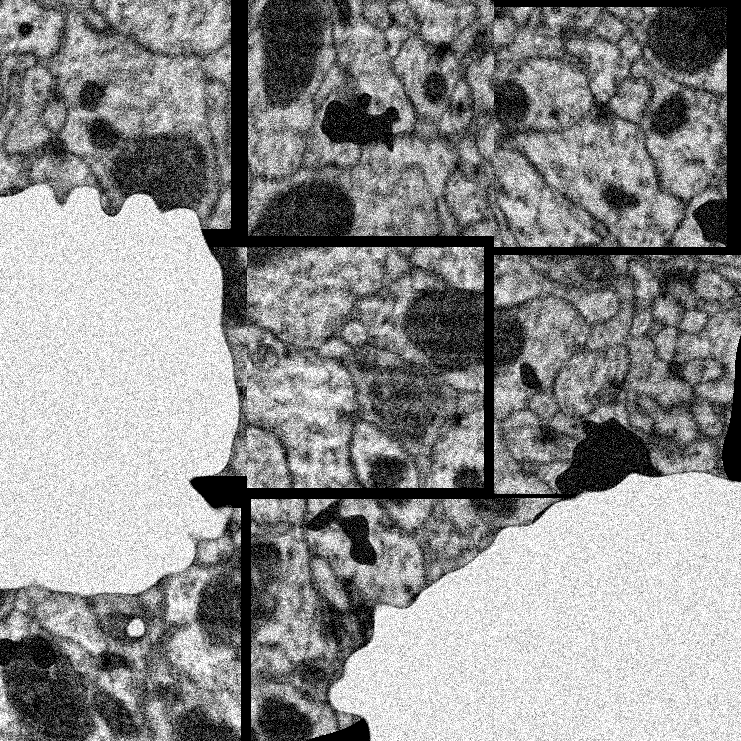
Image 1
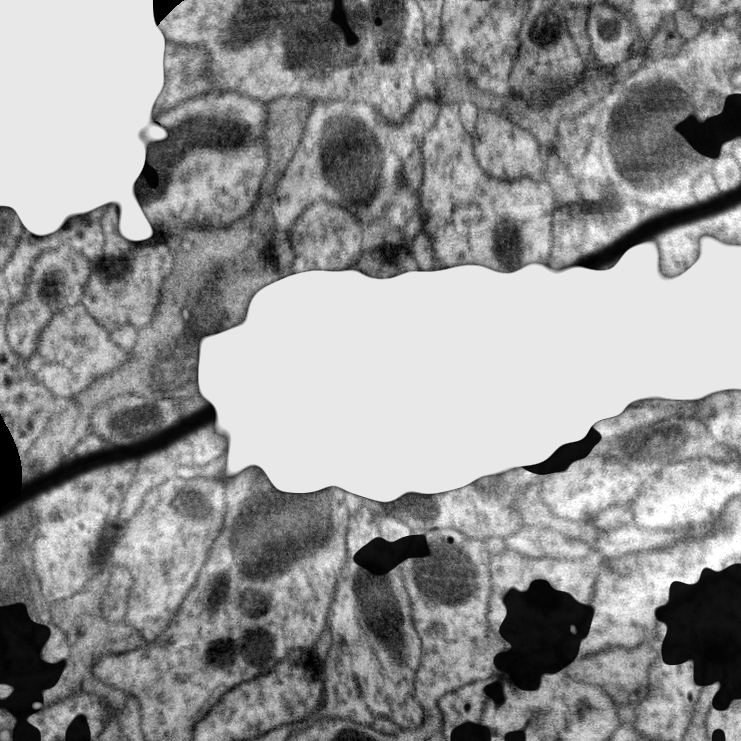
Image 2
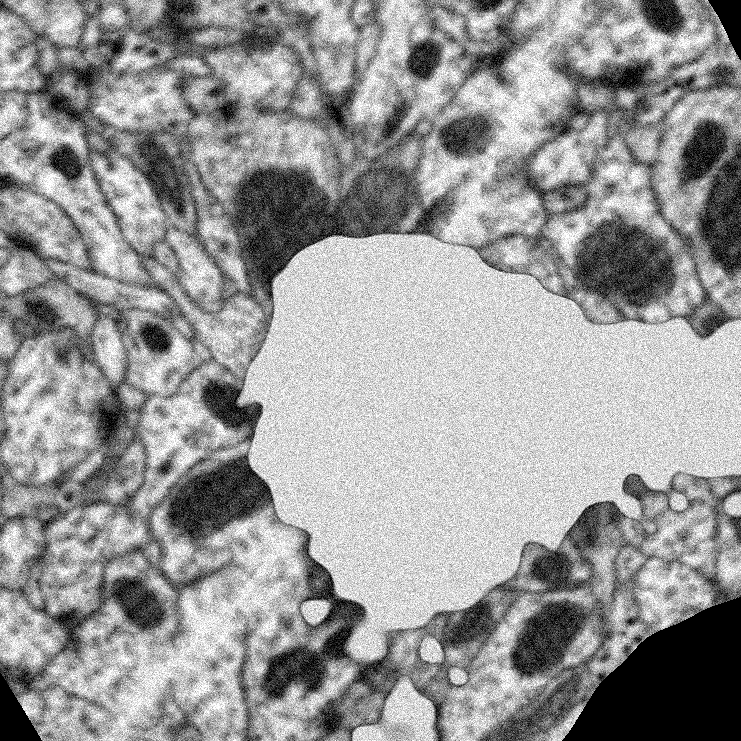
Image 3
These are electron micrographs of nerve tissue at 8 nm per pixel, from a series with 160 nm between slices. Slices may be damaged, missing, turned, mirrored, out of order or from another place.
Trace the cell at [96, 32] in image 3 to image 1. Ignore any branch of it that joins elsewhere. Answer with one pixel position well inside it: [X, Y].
[667, 309]

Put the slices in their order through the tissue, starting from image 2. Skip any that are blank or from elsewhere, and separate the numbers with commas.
2, 3, 1

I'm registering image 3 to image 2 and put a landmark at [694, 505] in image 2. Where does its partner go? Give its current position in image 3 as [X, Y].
[103, 185]

